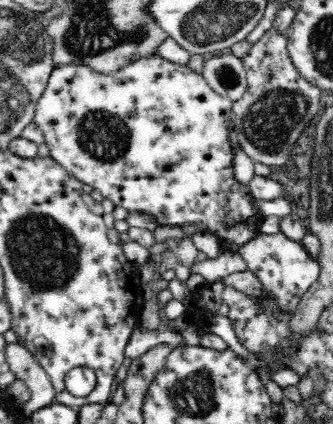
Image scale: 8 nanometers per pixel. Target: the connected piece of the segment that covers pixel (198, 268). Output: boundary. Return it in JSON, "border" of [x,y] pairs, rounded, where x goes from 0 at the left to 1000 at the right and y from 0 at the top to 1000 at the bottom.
{"border":[[[667,594],[655,608],[625,608],[610,616],[583,613],[571,642],[601,646],[625,665],[655,663],[703,642],[733,642],[739,616],[718,594]]]}

